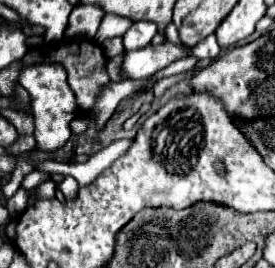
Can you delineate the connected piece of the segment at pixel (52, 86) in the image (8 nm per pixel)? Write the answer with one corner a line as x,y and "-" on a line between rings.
30,64
30,68
22,68
22,76
18,82
30,92
32,98
32,114
34,114
34,138
40,150
58,150
70,138
70,122
76,118
78,106
74,100
74,92
66,80
66,68
62,64

